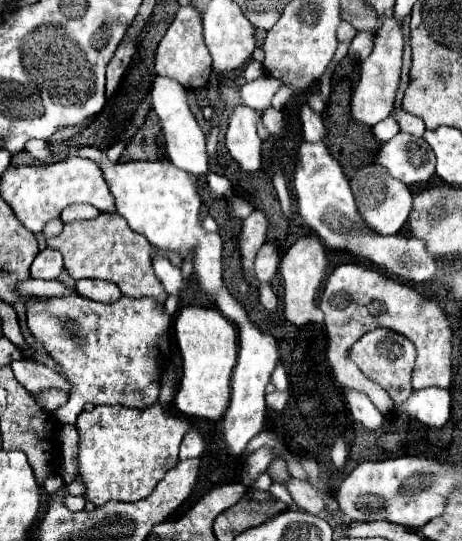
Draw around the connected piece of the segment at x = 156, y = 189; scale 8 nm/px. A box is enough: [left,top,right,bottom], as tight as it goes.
[79,147,223,297]

